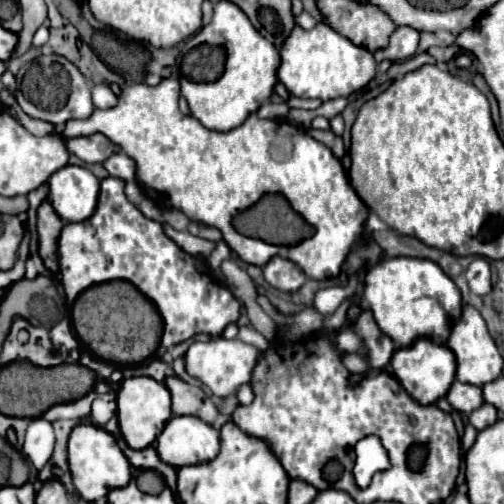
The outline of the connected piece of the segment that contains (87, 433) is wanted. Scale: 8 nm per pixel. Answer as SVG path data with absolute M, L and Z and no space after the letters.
M77 425L69 435L69 467L77 493L85 501L97 501L111 489L125 487L131 481L131 465L115 443L113 435L97 425Z

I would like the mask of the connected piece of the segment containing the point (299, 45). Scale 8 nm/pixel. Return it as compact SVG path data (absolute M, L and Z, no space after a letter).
M317 23L311 31L303 31L297 25L279 53L281 67L277 71L277 77L291 95L301 99L319 97L323 101L329 101L337 97L349 97L377 75L377 63L373 55L363 47L349 43L349 39L345 39L325 23Z

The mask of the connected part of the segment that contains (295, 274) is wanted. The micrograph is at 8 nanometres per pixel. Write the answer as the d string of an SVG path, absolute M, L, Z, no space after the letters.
M273 257L267 265L263 265L263 275L271 287L285 293L299 291L307 281L305 273L293 261L283 257Z

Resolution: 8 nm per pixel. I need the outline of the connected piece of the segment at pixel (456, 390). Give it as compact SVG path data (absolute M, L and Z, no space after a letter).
M457 381L451 385L451 389L447 393L447 401L453 405L453 409L457 409L461 413L471 413L485 403L481 387L465 385L465 383L457 383Z

